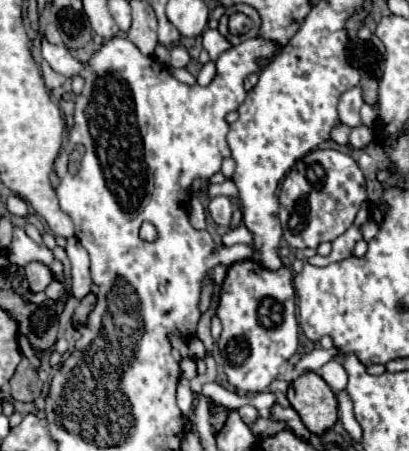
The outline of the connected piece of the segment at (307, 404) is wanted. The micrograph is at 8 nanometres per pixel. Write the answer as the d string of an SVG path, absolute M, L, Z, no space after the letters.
M305 372L287 388L291 406L313 434L323 434L337 422L337 398L317 372Z

